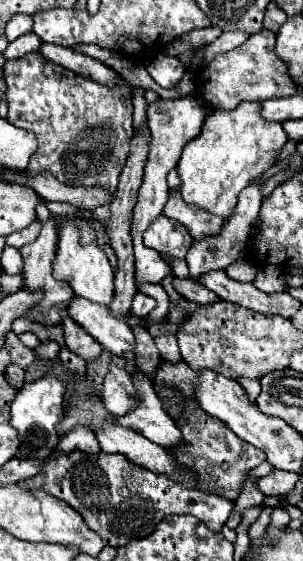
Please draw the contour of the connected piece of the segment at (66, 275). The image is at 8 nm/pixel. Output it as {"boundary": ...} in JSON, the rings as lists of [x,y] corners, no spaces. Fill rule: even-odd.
{"boundary":[[[63,224],[59,228],[59,250],[57,250],[57,258],[53,262],[53,276],[57,280],[69,284],[75,296],[81,296],[81,298],[87,298],[91,302],[109,306],[113,300],[113,294],[115,294],[113,268],[111,268],[107,256],[103,254],[103,250],[99,248],[97,242],[83,246],[79,242],[79,236],[81,236],[81,232],[73,224]]]}

